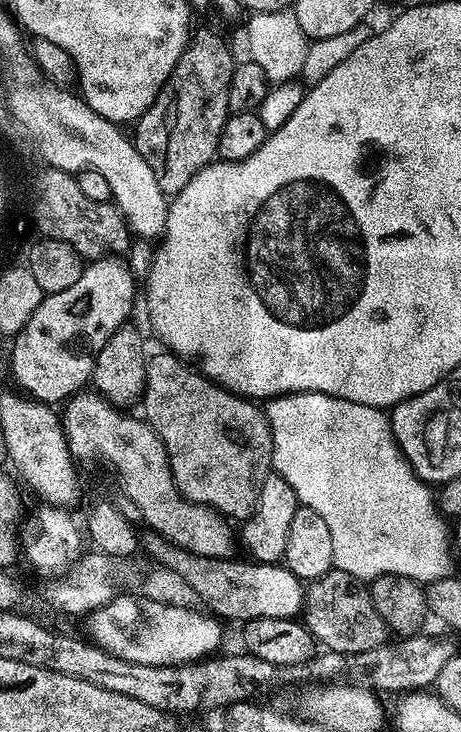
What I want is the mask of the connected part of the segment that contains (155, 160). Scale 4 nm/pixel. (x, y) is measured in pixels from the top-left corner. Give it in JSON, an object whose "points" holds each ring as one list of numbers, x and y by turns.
{"points":[[216,32,191,33,189,42,184,48,184,53,178,58,170,78,162,86,158,98,146,110,146,114,135,121,136,136,134,143,136,149,146,158,146,166,154,170,154,178,158,178,158,186,164,191,165,196,172,198,183,190,186,182,194,178,207,164,217,159,218,138,222,134,222,126,228,121,228,95,230,94,230,78,234,59,228,44]]}

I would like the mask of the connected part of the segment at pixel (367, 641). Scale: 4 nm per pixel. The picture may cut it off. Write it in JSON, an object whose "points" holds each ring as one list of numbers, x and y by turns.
{"points":[[335,567,307,585,302,620,313,637,323,647,325,644,328,652,355,654,374,650,390,640,388,624,382,614,374,610,369,585]]}

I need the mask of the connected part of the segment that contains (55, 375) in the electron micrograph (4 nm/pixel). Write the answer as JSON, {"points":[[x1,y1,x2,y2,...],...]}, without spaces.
{"points":[[114,258,91,261,74,286,47,293,30,322,11,341,12,376,33,401,59,405,91,381,96,356,113,333,125,325,124,319,136,300,136,284,127,266,118,263]]}

